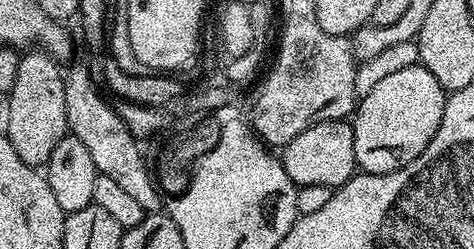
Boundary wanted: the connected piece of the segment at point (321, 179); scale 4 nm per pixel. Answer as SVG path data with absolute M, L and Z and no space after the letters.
M347 119L318 122L289 144L283 145L282 163L286 174L298 186L326 186L333 190L357 175L358 165L354 154L354 130Z

